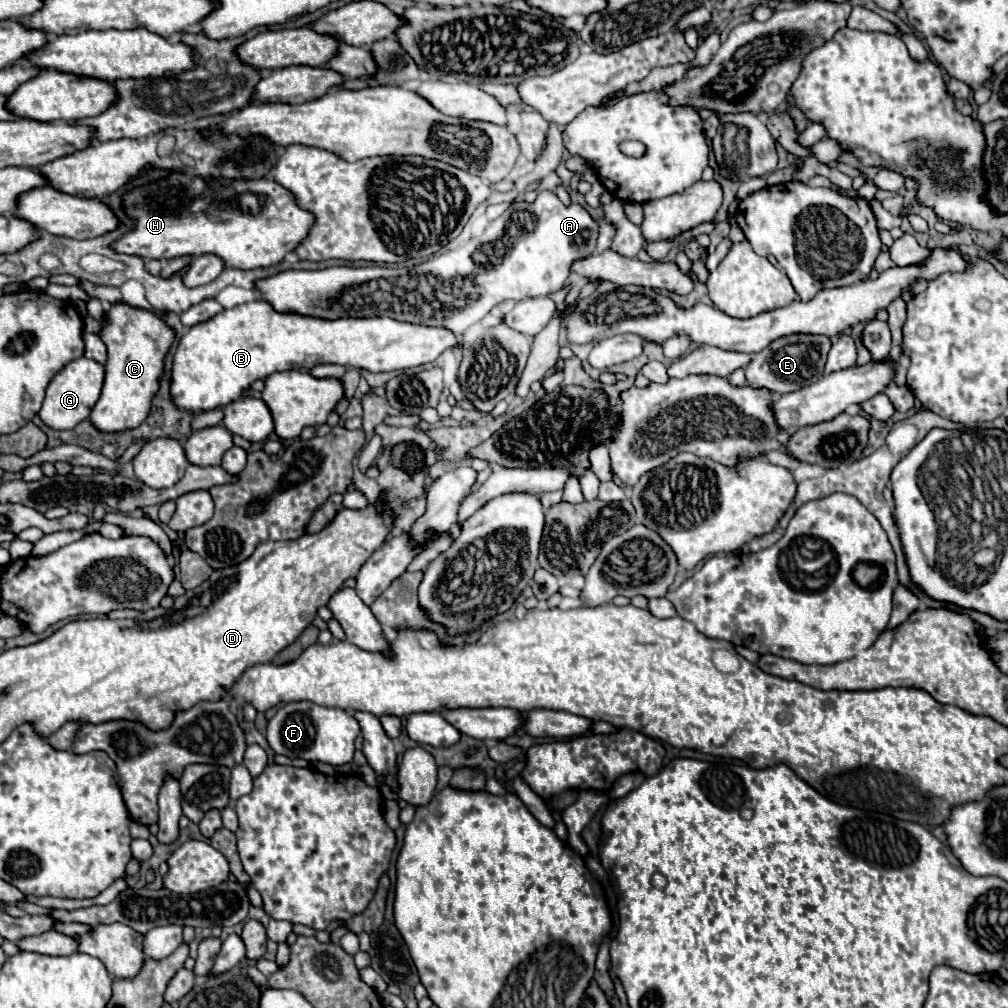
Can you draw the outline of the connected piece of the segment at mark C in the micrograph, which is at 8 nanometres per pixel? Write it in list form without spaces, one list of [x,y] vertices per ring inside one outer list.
[[[112,304],[100,338],[108,346],[108,362],[102,394],[90,412],[90,422],[100,432],[132,430],[148,416],[152,396],[158,390],[158,376],[162,374],[164,356],[174,340],[174,332],[166,326],[164,318],[158,318],[150,310],[132,308],[128,304]]]

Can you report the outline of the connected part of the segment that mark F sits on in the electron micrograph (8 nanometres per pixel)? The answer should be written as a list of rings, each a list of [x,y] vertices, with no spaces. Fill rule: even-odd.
[[[290,702],[278,708],[274,718],[268,722],[266,740],[276,754],[290,760],[302,758],[308,762],[326,762],[332,766],[342,766],[352,762],[354,740],[360,734],[360,724],[356,718],[342,708],[326,708],[312,702]]]

